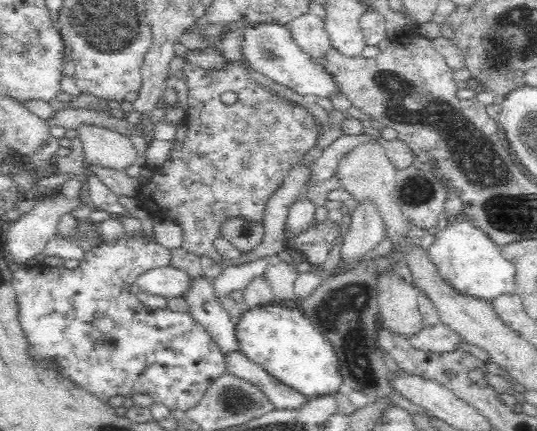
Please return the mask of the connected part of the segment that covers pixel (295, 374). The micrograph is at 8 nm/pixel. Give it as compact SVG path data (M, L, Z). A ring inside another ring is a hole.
M274 303L260 309L245 310L235 327L241 352L282 384L310 399L336 397L347 391L332 345L294 304Z

